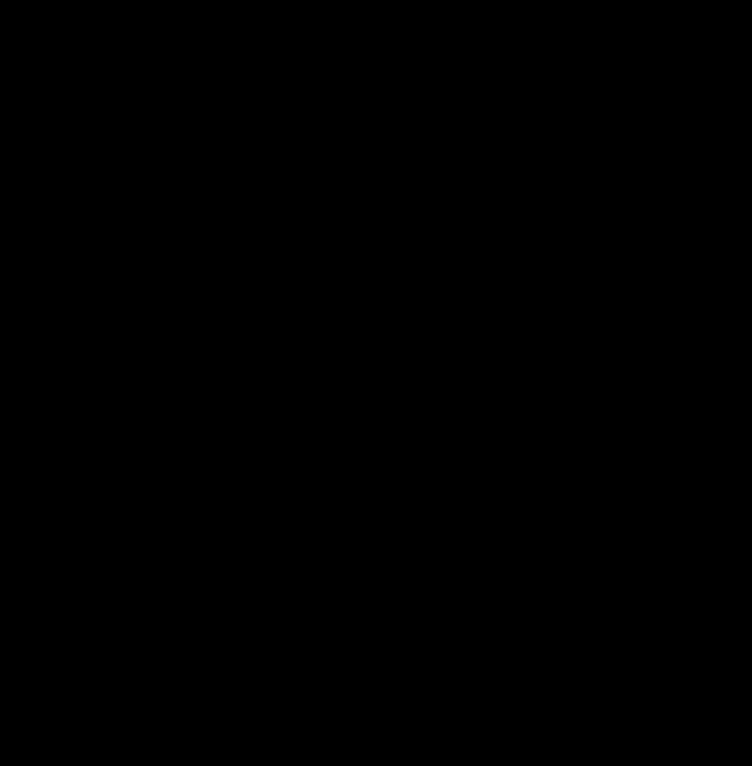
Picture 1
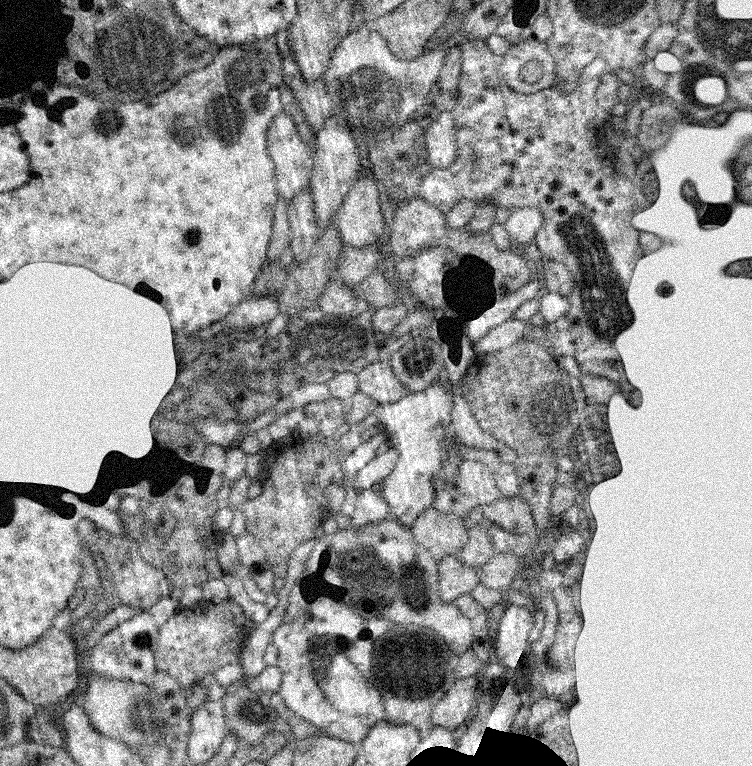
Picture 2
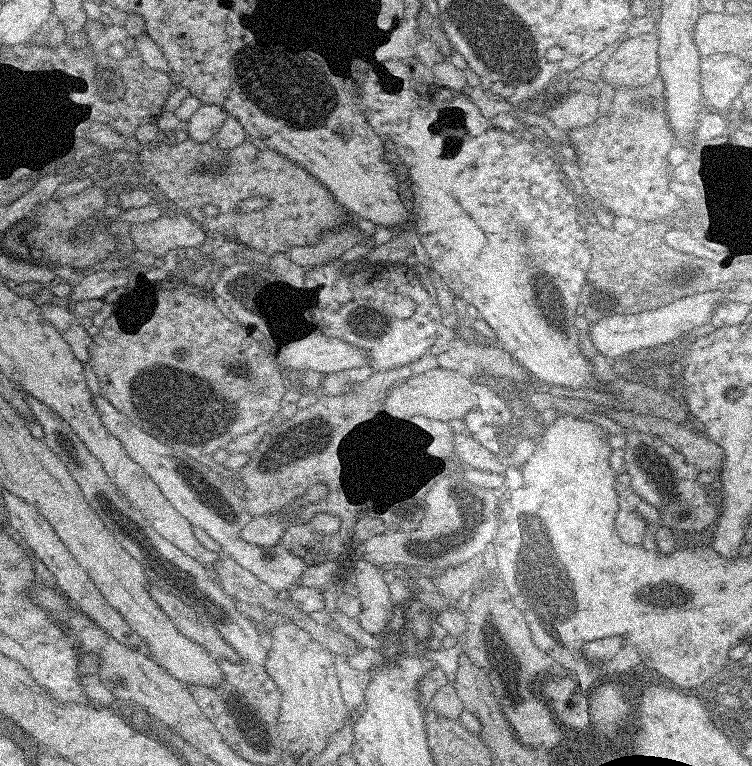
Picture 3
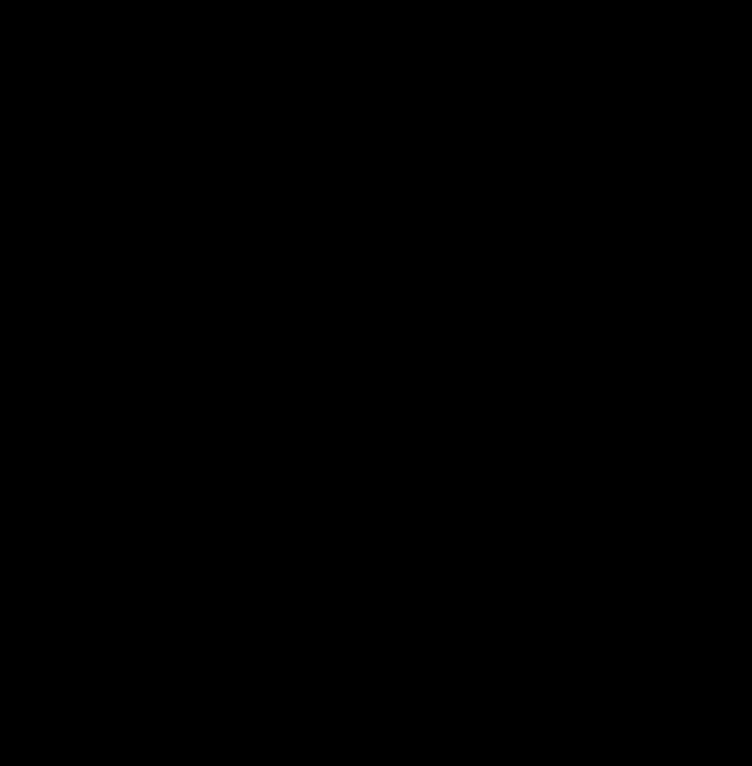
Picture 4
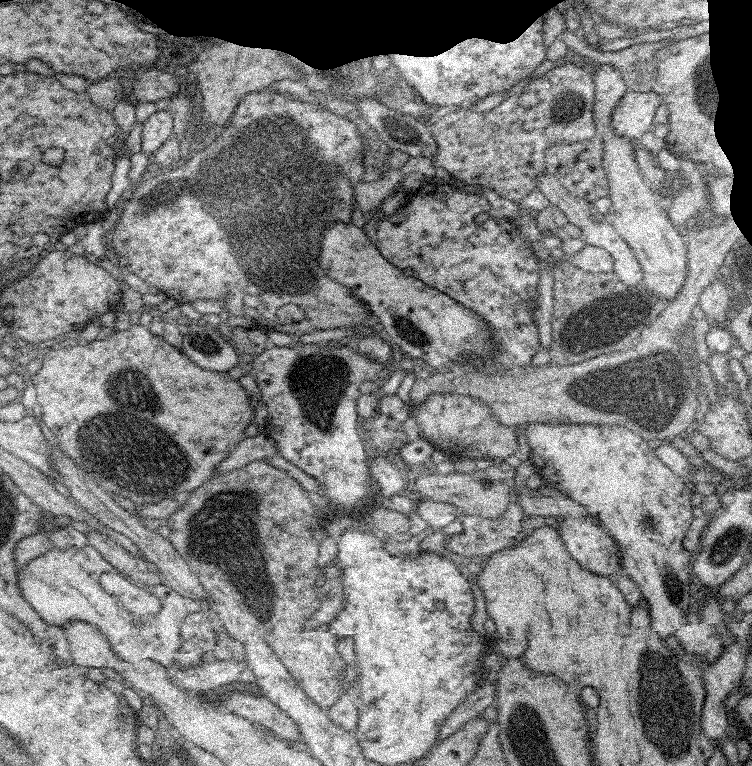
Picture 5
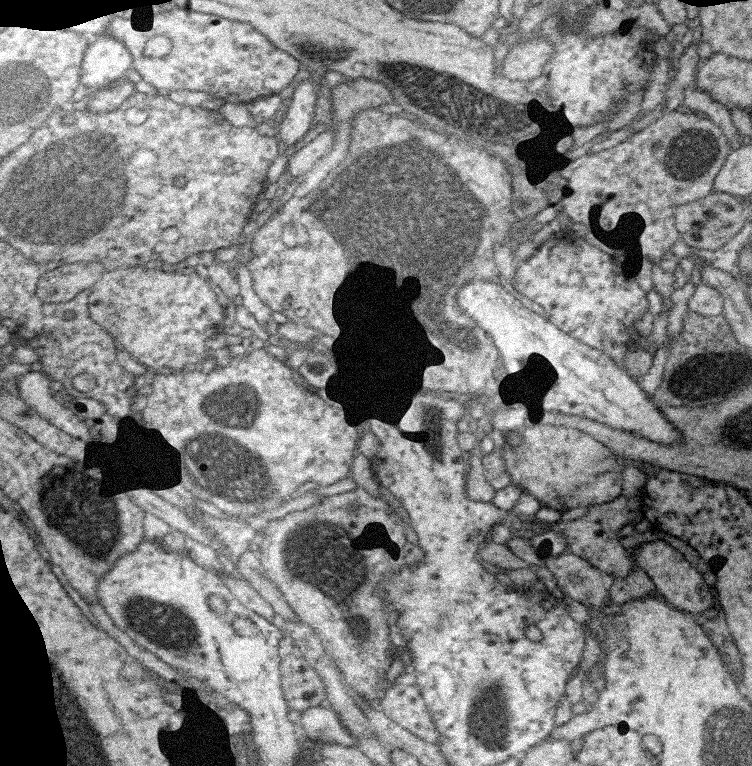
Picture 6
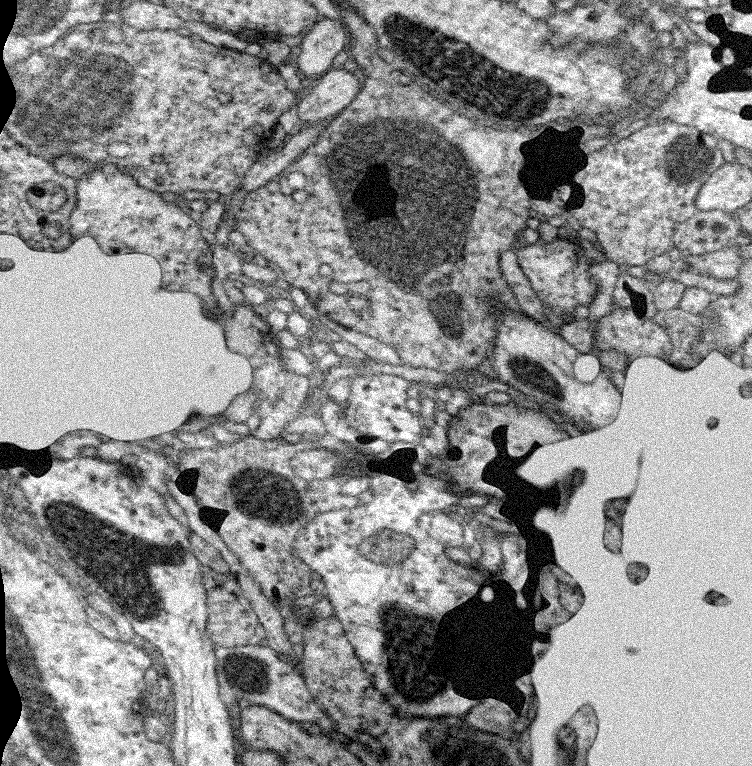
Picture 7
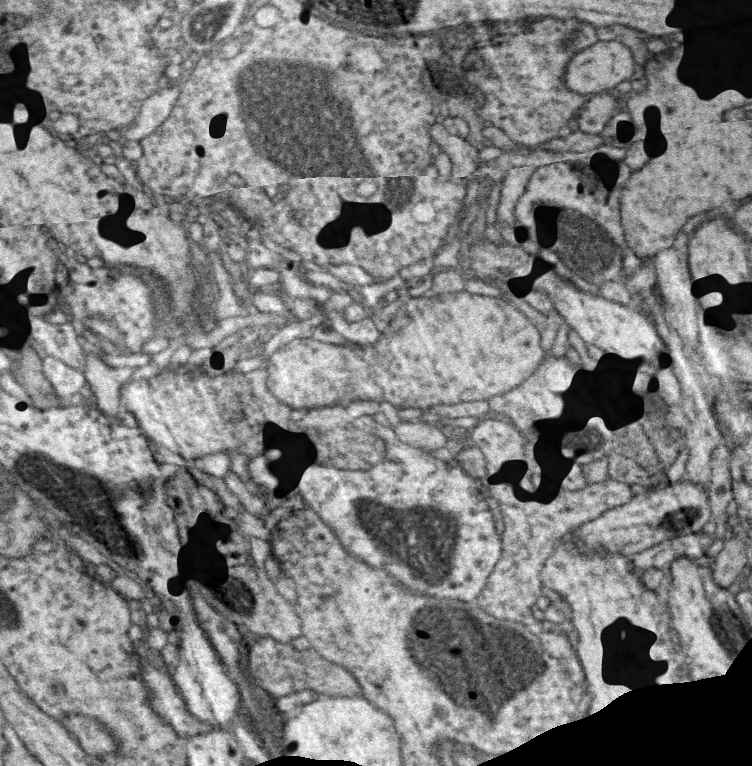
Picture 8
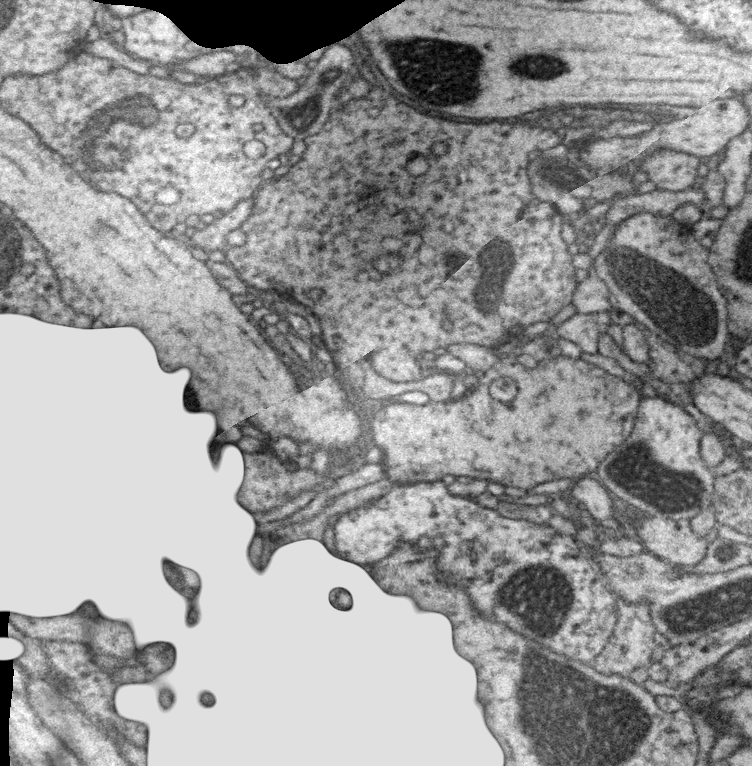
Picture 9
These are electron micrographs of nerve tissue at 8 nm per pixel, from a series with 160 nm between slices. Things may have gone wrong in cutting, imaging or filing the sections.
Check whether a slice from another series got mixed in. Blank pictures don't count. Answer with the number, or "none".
2

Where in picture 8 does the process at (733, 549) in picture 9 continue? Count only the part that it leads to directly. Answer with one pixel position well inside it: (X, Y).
(535, 522)

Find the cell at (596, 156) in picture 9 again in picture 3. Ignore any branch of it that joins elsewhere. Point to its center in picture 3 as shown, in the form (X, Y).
(723, 76)

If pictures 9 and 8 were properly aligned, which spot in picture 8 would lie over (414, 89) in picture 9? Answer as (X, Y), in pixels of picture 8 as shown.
(326, 7)

